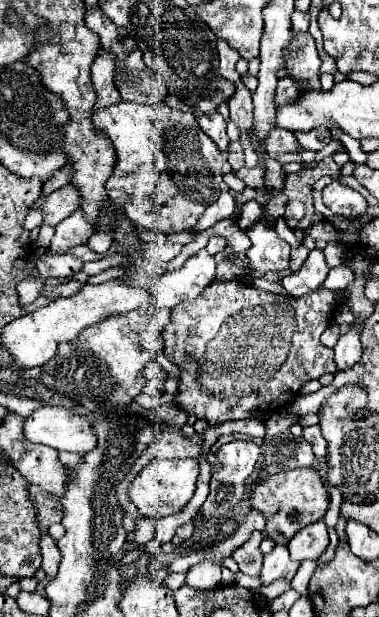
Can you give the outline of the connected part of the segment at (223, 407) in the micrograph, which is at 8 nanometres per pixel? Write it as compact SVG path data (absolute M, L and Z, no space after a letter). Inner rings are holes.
M241 280L211 282L211 286L207 286L195 302L175 306L175 310L171 310L171 322L165 326L165 352L169 360L181 368L181 382L175 402L179 402L187 414L207 418L209 424L241 420L247 418L251 410L273 412L285 404L291 404L297 398L301 384L315 380L325 372L337 372L333 350L323 346L319 338L331 324L339 304L339 294L323 286L305 296L293 298L259 292ZM183 354L191 354L193 358L185 362Z

